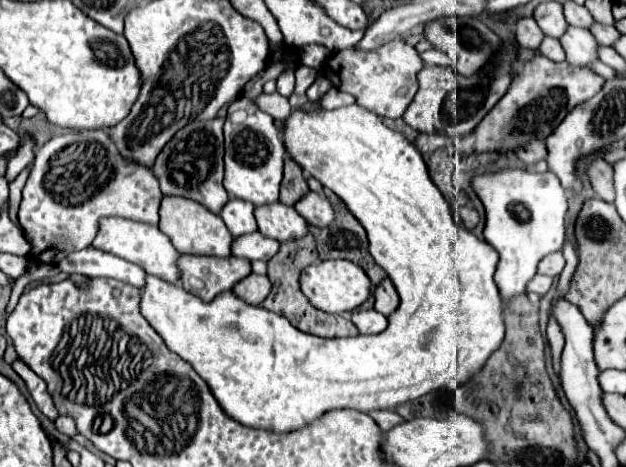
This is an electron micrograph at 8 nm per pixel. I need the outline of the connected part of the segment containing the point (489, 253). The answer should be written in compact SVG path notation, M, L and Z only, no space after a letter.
M319 103L301 105L299 111L291 109L291 115L283 121L281 139L287 155L299 163L303 173L309 173L339 195L365 229L371 257L385 269L399 295L399 307L387 317L387 329L377 335L323 339L297 331L283 315L249 305L233 291L223 291L205 303L183 287L153 275L147 275L139 301L141 315L161 335L167 349L191 363L229 417L235 417L241 425L275 433L301 429L323 415L323 411L337 407L351 407L363 413L393 409L453 379L463 385L485 365L505 336L503 303L493 281L499 255L489 243L453 221L451 207L431 181L417 147L359 105L331 111L315 107Z

